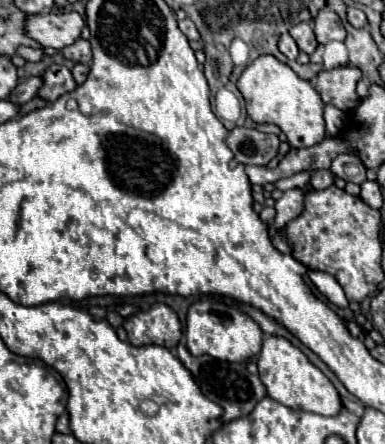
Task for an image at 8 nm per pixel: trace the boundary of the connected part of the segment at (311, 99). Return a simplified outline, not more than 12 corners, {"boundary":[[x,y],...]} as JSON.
{"boundary":[[274,56],[238,78],[248,116],[294,148],[326,138],[324,102]]}

